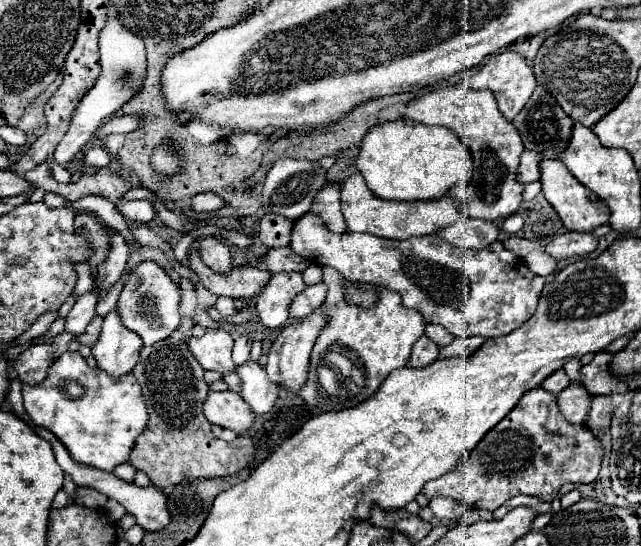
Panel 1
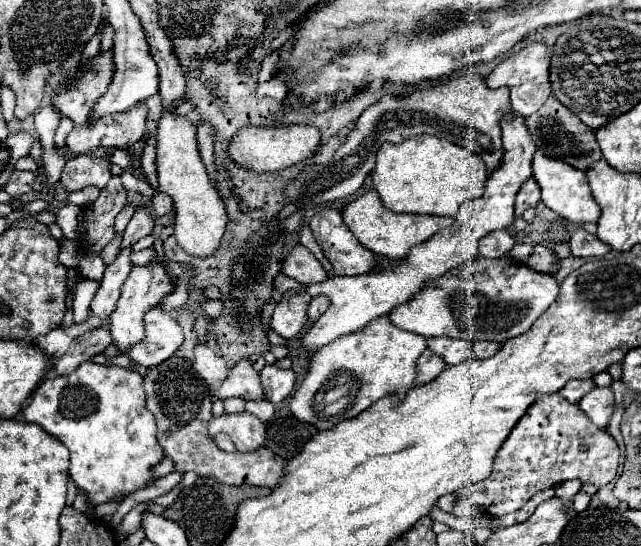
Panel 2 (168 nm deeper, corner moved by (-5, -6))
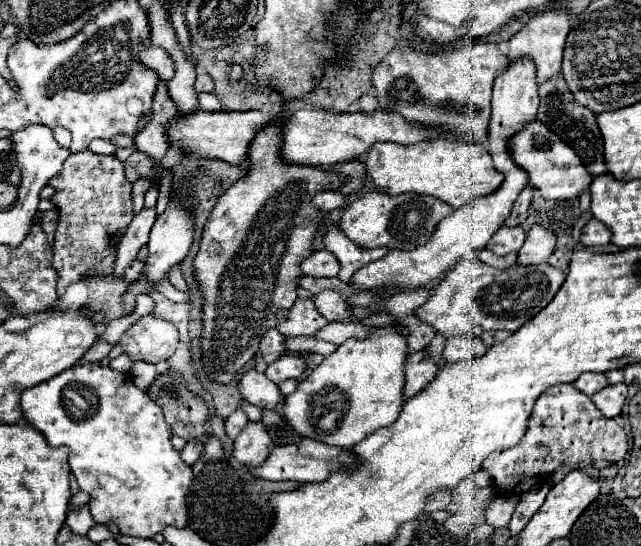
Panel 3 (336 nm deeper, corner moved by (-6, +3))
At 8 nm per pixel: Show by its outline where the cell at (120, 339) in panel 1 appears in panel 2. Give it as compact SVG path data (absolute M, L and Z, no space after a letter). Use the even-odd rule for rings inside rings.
M147 265L147 267L133 267L131 275L125 281L125 287L121 291L121 297L117 301L115 311L109 317L109 331L113 337L113 345L119 349L119 353L127 353L133 345L141 343L145 337L145 329L143 329L143 315L147 309L151 309L153 305L159 305L163 301L163 295L171 293L175 287L171 285L167 273L165 273L165 265Z

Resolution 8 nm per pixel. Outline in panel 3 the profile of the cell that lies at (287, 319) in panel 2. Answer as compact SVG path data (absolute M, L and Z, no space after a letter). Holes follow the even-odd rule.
M298 298L288 312L278 314L278 330L284 336L314 336L326 324L310 298Z

